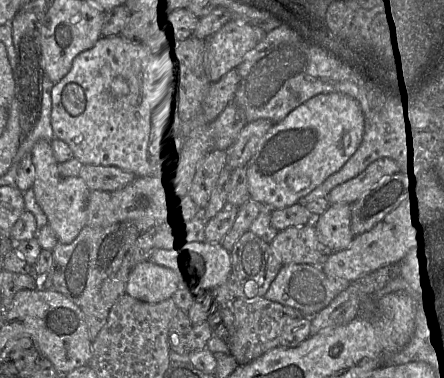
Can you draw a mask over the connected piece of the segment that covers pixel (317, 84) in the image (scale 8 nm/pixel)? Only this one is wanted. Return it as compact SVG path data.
M287 25L267 33L266 36L247 54L236 67L239 74L239 84L233 101L245 114L247 122L258 119L268 119L278 123L291 111L319 94L342 93L355 99L364 115L364 135L362 143L356 152L348 159L343 167L329 176L312 192L299 199L298 203L306 205L312 200L327 198L329 193L338 185L356 177L372 162L390 158L396 161L403 171L409 161L409 119L408 119L408 93L404 89L402 96L395 96L395 91L387 86L366 77L360 70L342 61L329 51L313 45L298 37Z

